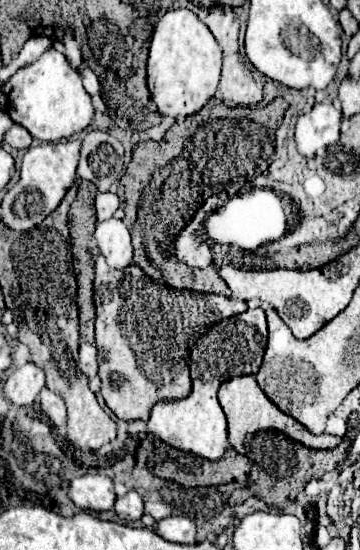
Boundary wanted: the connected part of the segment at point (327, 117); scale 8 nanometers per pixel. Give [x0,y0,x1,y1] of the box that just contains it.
[295,102,341,158]

